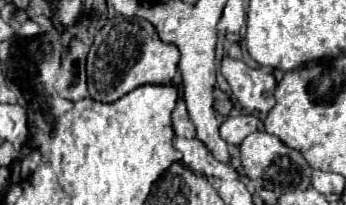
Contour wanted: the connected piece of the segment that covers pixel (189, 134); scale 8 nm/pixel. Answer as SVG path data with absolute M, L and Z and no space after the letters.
M171 112L171 128L173 128L177 134L181 134L183 138L193 138L193 136L195 136L191 122L189 122L187 118L175 118L173 112Z

